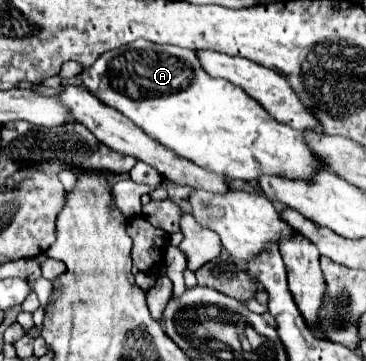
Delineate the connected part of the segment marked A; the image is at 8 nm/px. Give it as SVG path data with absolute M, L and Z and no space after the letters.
M136 40L102 54L80 74L80 80L86 90L122 112L154 140L230 180L256 182L260 176L282 176L312 182L324 168L302 132L272 118L242 88L208 76L192 50Z

